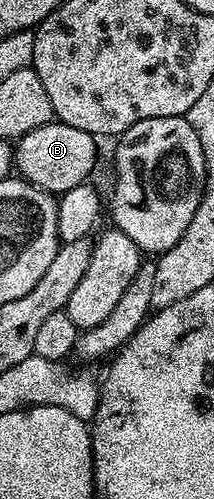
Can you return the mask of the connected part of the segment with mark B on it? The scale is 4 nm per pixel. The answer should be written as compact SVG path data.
M56 120L48 122L46 126L35 128L22 138L16 139L16 173L31 185L46 190L48 194L60 196L63 192L67 192L67 188L75 188L79 184L90 181L89 173L92 172L93 165L97 162L97 142L98 139L94 135L83 132L83 128L71 128L71 124L63 124Z

